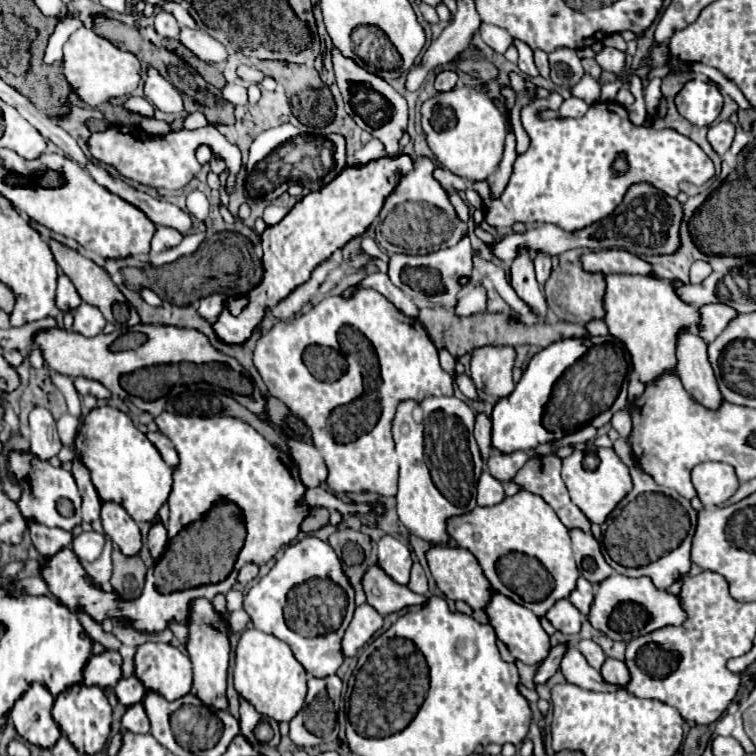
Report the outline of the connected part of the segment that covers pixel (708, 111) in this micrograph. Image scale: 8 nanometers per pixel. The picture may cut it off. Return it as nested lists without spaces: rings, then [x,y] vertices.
[[[699,79],[689,80],[675,96],[675,106],[677,112],[687,120],[713,124],[721,112],[723,96],[715,84],[707,84]]]

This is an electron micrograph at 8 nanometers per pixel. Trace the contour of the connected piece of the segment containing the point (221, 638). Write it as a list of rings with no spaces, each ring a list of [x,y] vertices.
[[[197,598],[191,604],[191,618],[189,618],[189,642],[187,652],[193,664],[193,684],[191,693],[199,696],[203,704],[215,710],[227,710],[228,700],[225,696],[227,688],[228,667],[231,654],[227,624],[223,622],[221,614],[213,610],[213,604],[205,598]]]

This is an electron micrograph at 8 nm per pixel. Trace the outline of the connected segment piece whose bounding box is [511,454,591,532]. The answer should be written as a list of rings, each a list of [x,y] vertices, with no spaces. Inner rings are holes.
[[[557,454],[529,458],[527,464],[515,474],[515,480],[511,482],[515,482],[521,490],[541,496],[557,512],[557,516],[569,530],[579,528],[583,532],[589,532],[591,522],[571,502],[569,492],[563,484],[561,458]]]

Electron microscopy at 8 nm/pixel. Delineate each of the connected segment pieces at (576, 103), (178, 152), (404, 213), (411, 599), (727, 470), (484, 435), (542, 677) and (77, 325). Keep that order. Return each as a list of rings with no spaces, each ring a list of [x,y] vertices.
[[[569,96],[561,104],[561,108],[555,112],[555,118],[579,118],[579,116],[583,116],[587,112],[587,108],[589,108],[589,104],[585,104],[583,100]]]
[[[117,126],[117,128],[109,128],[105,132],[99,134],[91,134],[89,138],[89,150],[91,154],[117,168],[119,174],[141,182],[145,186],[155,186],[155,188],[183,188],[195,174],[197,174],[197,158],[195,158],[195,150],[199,144],[207,144],[213,154],[219,154],[227,168],[229,168],[229,180],[227,180],[227,194],[235,192],[235,182],[237,182],[237,174],[241,170],[241,152],[235,144],[231,144],[215,126],[203,126],[197,130],[179,130],[179,132],[169,132],[167,136],[161,138],[149,138],[149,142],[141,142],[135,136],[145,136],[145,134],[137,134],[133,132],[131,126]]]
[[[421,158],[415,170],[403,176],[385,200],[383,210],[375,220],[375,240],[389,254],[429,254],[445,246],[455,246],[467,234],[467,224],[457,218],[449,194],[433,176],[433,170],[435,164],[429,158]]]
[[[371,564],[367,568],[361,584],[367,596],[367,604],[371,604],[381,616],[399,612],[405,606],[415,606],[425,602],[425,596],[411,592],[407,586],[395,584],[395,580],[391,580],[377,564]]]
[[[703,462],[691,470],[691,482],[705,508],[719,506],[729,500],[739,482],[735,470],[723,462]]]
[[[477,414],[475,418],[475,440],[481,448],[481,456],[489,458],[491,454],[491,418],[487,414]]]
[[[559,644],[559,646],[551,648],[549,656],[547,656],[547,658],[539,664],[539,668],[537,668],[535,684],[543,684],[543,682],[547,682],[547,680],[557,672],[557,668],[559,668],[559,664],[561,664],[561,658],[563,658],[565,650],[567,650],[567,644]]]
[[[81,304],[75,310],[75,322],[73,322],[73,332],[79,332],[83,336],[97,336],[103,332],[107,320],[103,318],[101,310],[91,306],[91,304]]]

